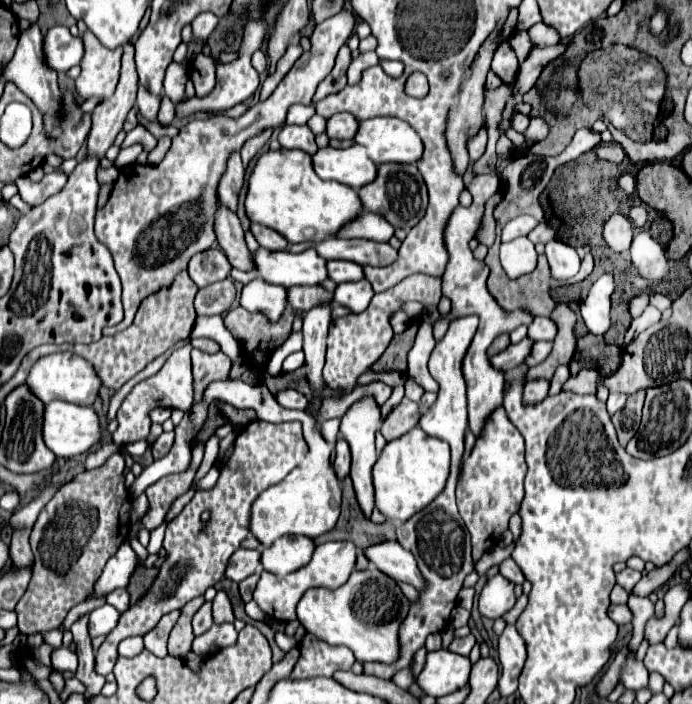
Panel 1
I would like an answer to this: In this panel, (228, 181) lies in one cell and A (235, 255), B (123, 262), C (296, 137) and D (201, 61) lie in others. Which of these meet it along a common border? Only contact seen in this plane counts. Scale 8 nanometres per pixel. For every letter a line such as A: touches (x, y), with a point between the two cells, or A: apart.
A: touches (227, 206)
B: touches (223, 173)
C: apart
D: apart

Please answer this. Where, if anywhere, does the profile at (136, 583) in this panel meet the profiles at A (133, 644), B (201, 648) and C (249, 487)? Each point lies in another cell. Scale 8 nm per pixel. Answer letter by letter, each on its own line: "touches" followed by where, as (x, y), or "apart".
A: apart
B: apart
C: touches (146, 589)

